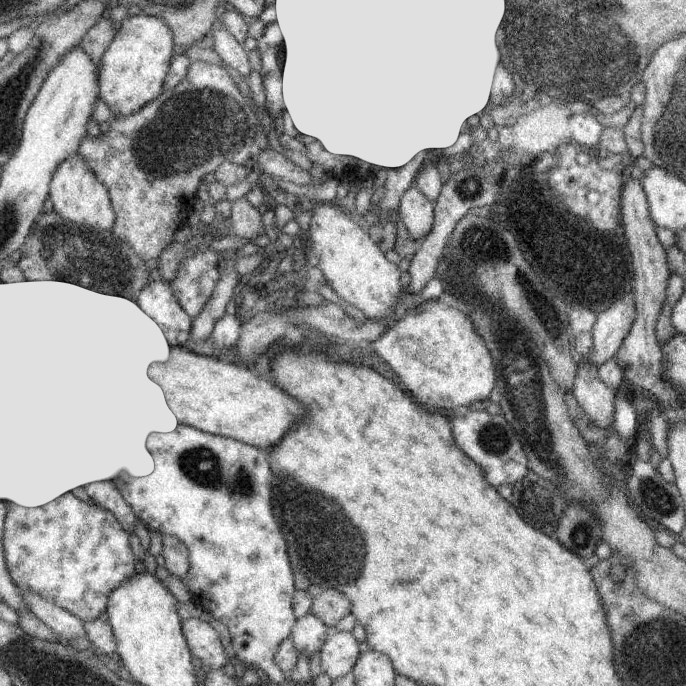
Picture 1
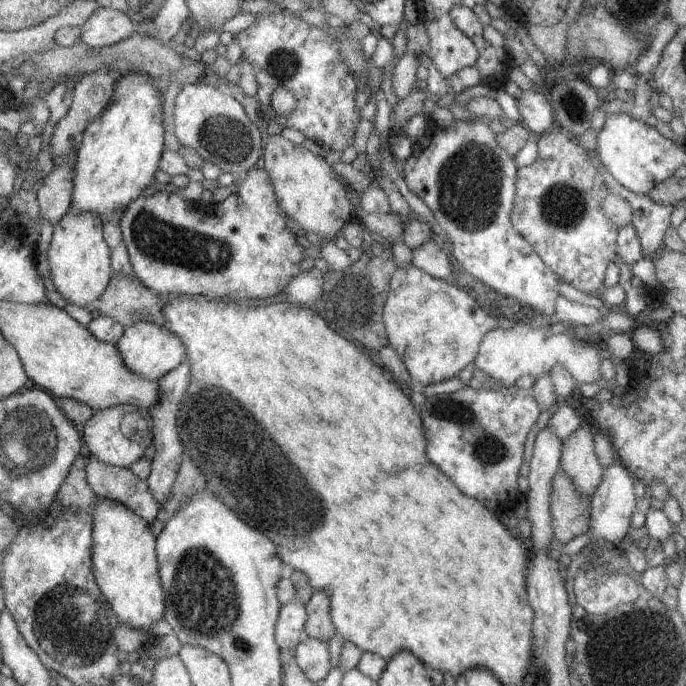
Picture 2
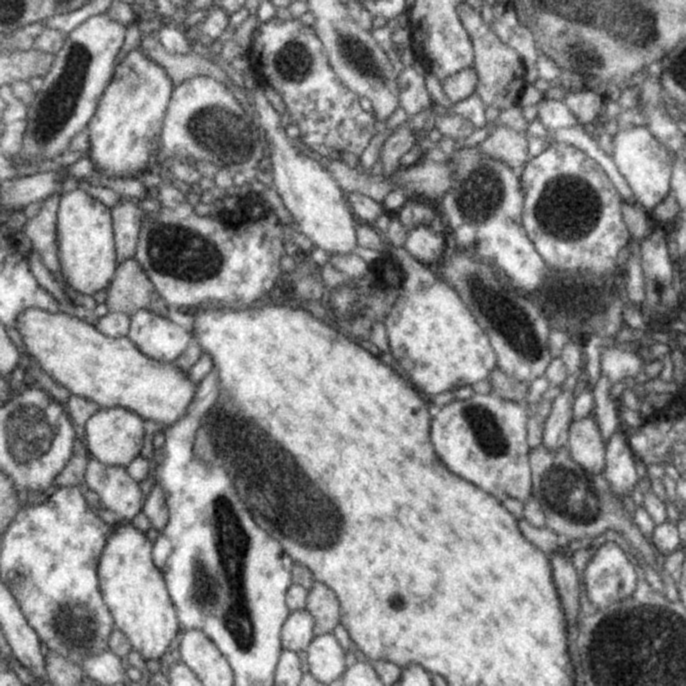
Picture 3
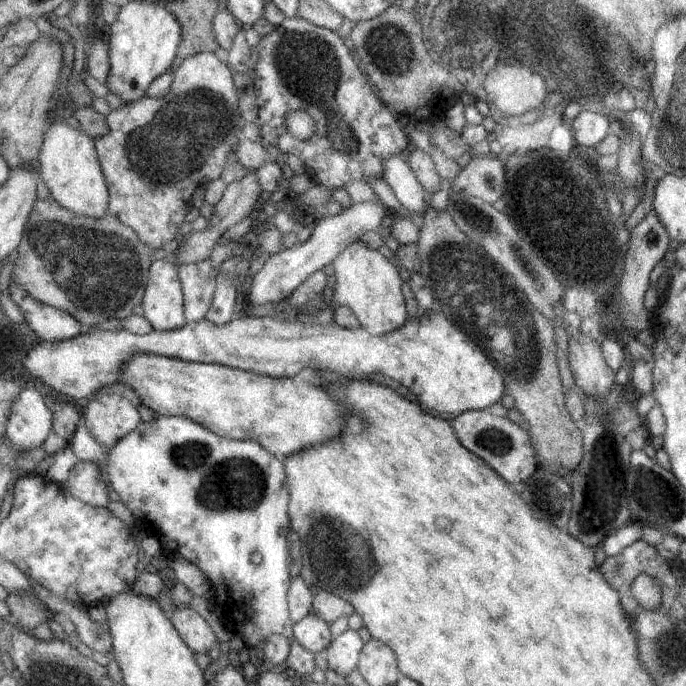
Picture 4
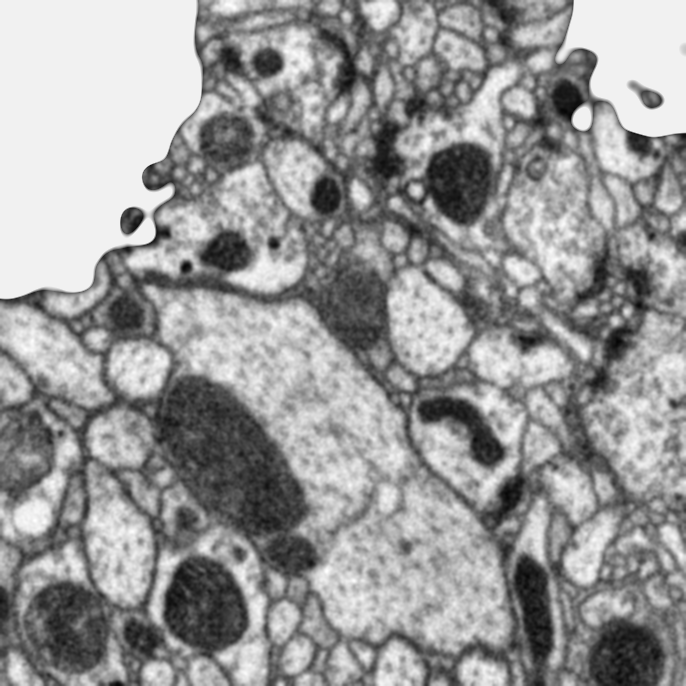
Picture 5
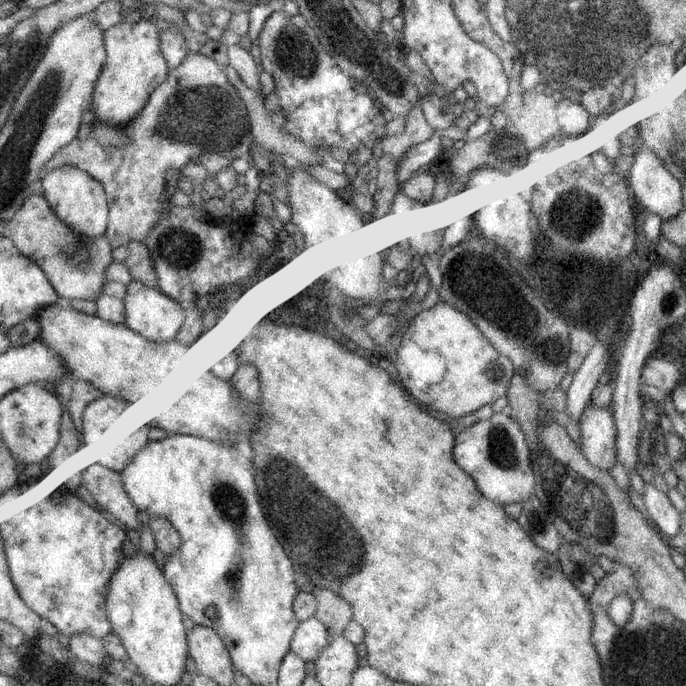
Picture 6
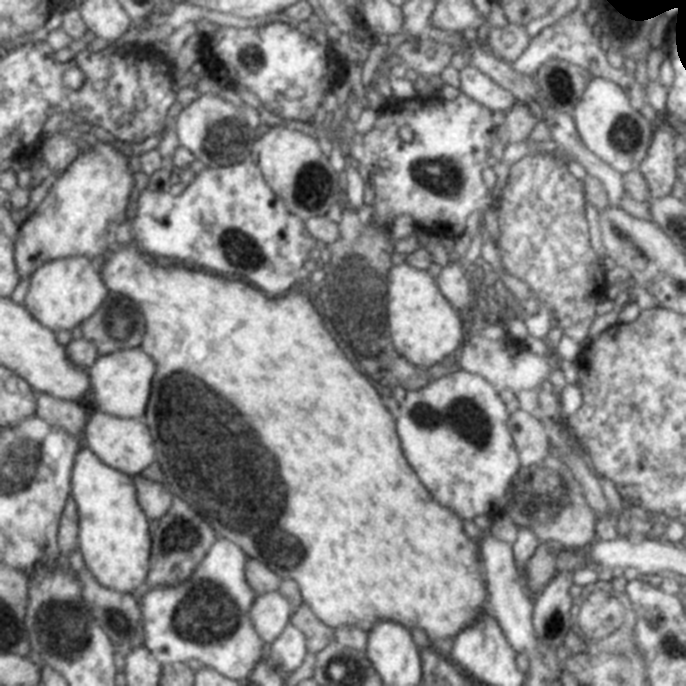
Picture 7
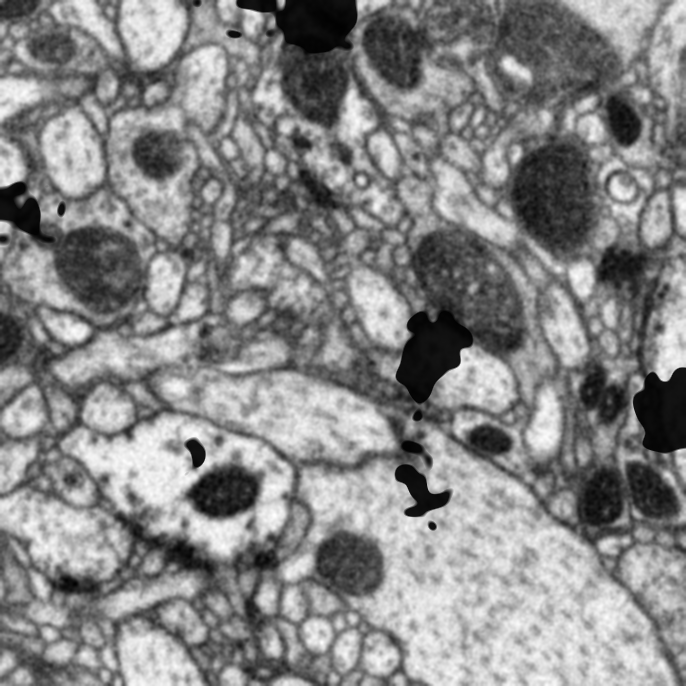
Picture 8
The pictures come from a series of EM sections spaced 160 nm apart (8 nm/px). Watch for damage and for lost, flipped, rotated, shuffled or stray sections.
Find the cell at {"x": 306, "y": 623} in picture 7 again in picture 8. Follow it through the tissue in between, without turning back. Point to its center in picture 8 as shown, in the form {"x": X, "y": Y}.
{"x": 321, "y": 602}

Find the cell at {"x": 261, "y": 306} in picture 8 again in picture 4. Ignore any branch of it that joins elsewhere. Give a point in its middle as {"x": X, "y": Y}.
{"x": 282, "y": 273}

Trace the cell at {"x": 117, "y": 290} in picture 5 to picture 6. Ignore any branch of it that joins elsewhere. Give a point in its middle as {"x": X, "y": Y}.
{"x": 138, "y": 262}

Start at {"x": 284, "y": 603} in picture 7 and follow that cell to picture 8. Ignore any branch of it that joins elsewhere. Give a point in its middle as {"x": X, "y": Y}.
{"x": 316, "y": 634}

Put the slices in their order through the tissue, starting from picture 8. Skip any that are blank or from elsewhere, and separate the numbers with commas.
8, 4, 1, 6, 3, 2, 5, 7

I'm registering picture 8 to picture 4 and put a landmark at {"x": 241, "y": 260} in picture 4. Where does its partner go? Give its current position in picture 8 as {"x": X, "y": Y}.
{"x": 241, "y": 260}

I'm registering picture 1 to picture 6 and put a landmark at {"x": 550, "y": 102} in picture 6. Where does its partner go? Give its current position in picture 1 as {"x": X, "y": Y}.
{"x": 554, "y": 109}

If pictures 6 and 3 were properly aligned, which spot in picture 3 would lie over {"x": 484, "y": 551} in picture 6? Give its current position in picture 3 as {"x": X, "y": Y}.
{"x": 475, "y": 537}

